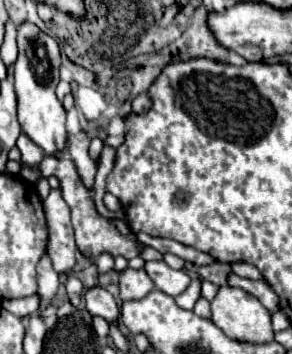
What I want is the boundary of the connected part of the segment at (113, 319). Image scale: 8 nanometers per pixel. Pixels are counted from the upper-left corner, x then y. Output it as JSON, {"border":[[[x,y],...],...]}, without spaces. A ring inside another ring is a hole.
{"border":[[[94,287],[86,291],[86,309],[92,315],[98,315],[102,319],[106,319],[108,323],[118,323],[118,305],[114,301],[114,297],[102,289],[102,287]]]}

